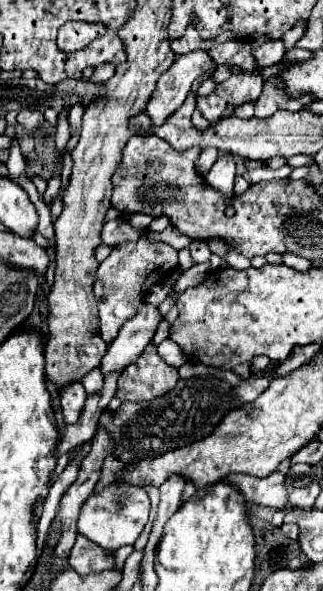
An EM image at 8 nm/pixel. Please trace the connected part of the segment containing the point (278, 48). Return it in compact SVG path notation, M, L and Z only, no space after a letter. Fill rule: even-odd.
M278 39L278 41L268 41L268 43L264 43L262 47L252 49L252 53L254 53L256 63L258 63L260 67L268 67L268 65L280 63L280 61L284 59L286 49L284 49L282 39Z

